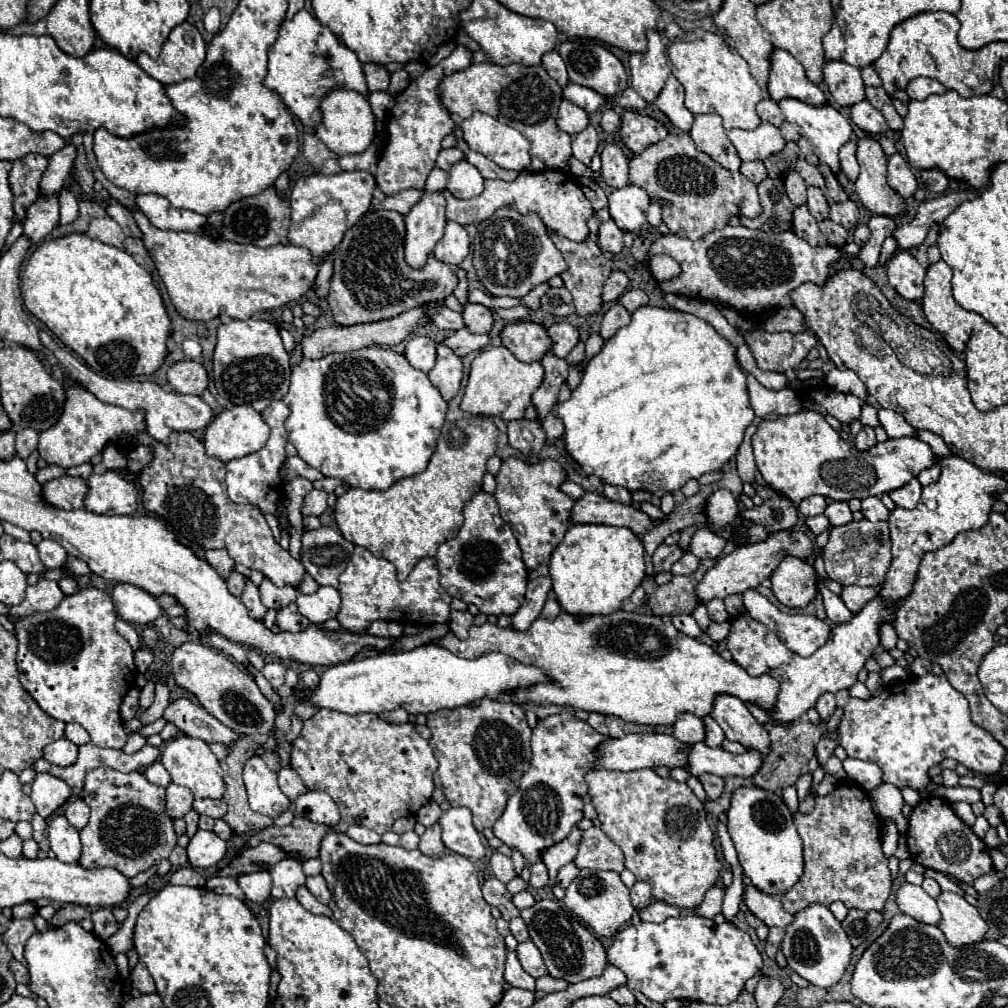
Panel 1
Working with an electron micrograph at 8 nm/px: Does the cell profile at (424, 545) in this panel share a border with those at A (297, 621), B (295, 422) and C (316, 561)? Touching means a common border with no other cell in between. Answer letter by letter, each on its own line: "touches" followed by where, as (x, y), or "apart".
A: apart
B: touches (405, 476)
C: touches (346, 538)

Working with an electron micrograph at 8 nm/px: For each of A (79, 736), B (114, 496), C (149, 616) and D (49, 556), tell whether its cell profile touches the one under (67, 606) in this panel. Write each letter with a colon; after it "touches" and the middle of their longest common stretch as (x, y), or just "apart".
A: touches (83, 727)
B: apart
C: touches (114, 606)
D: apart

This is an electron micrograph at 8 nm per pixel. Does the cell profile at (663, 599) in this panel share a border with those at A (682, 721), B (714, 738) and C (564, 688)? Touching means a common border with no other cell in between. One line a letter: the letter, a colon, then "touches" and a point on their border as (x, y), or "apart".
A: apart
B: apart
C: touches (657, 614)

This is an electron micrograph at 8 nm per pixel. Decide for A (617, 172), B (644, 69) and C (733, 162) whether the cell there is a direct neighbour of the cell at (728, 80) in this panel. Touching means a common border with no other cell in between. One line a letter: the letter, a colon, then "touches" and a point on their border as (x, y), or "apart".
A: apart
B: touches (668, 58)
C: touches (716, 114)

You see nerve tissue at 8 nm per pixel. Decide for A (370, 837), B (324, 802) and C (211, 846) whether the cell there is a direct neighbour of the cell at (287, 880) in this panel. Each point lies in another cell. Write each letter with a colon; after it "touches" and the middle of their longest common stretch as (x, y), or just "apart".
A: apart
B: apart
C: apart

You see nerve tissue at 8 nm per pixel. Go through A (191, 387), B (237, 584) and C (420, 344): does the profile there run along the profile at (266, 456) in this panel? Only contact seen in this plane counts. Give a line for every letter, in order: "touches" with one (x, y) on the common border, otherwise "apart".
A: apart
B: apart
C: apart

